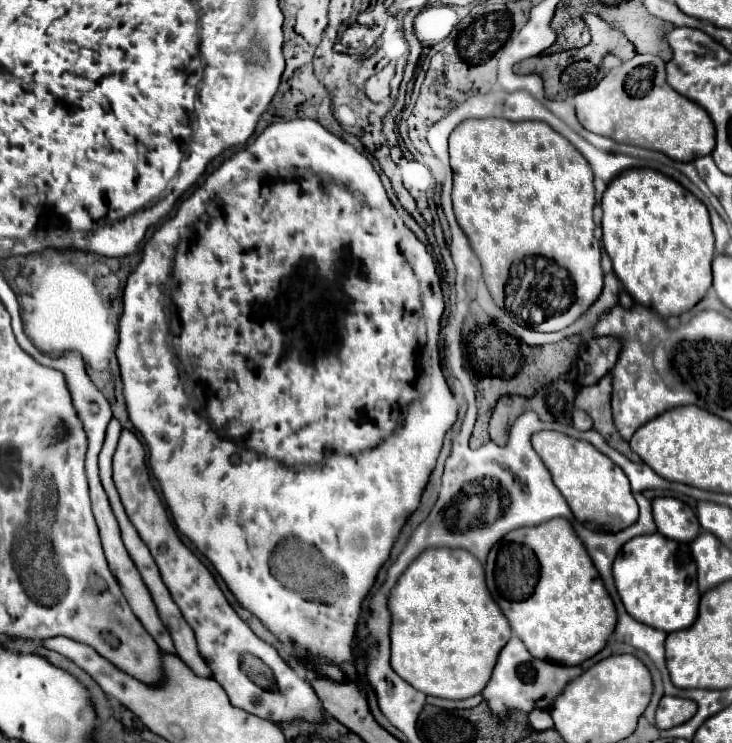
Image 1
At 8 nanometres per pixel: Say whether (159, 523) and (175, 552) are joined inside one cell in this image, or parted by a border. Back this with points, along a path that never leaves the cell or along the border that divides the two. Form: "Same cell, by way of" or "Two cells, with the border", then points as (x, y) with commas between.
Same cell, by way of (171, 536)

